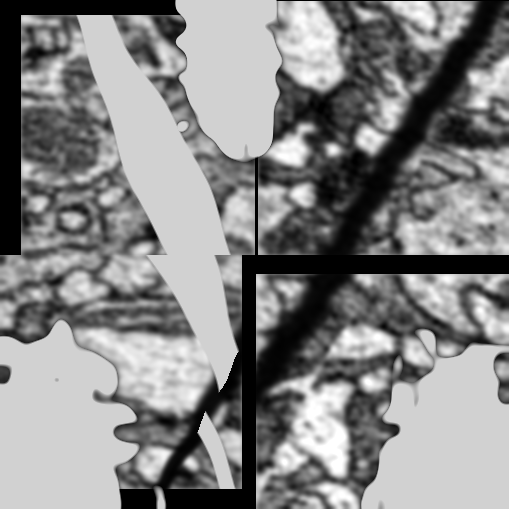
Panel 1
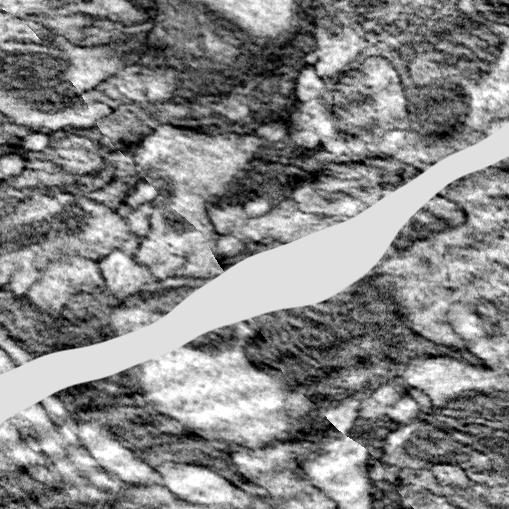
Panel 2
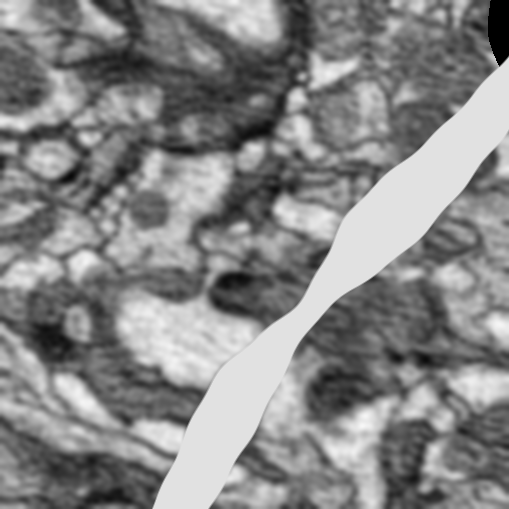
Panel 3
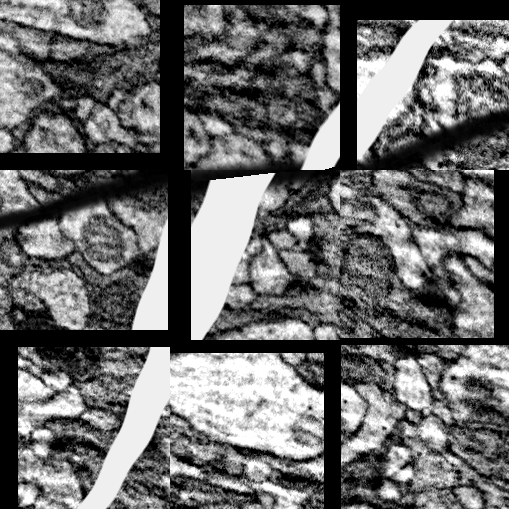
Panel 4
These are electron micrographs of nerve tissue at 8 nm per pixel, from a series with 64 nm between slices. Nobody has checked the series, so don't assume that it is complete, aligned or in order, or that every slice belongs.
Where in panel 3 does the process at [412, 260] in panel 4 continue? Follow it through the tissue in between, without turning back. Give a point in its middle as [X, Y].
[313, 221]

